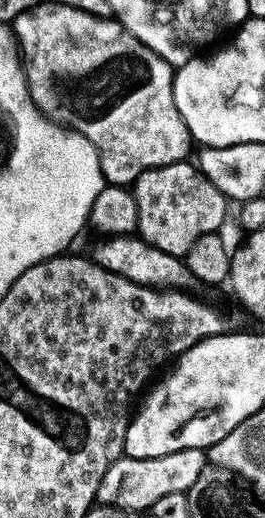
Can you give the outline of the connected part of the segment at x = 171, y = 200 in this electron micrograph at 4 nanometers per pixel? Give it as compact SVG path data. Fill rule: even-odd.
M189 161L173 162L146 170L132 183L138 209L137 233L148 244L182 258L202 234L221 231L226 222L228 199Z

